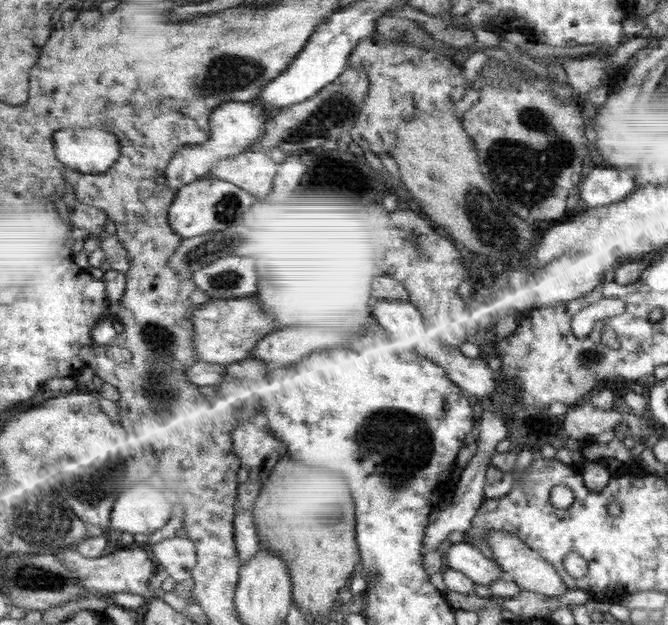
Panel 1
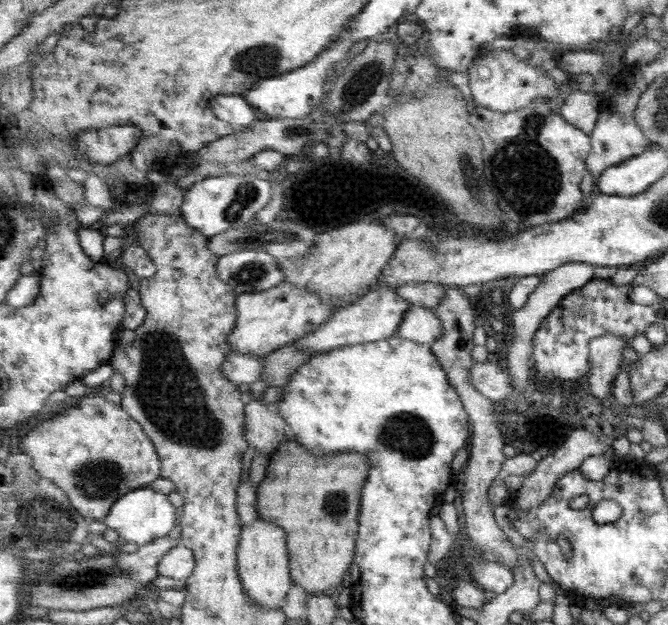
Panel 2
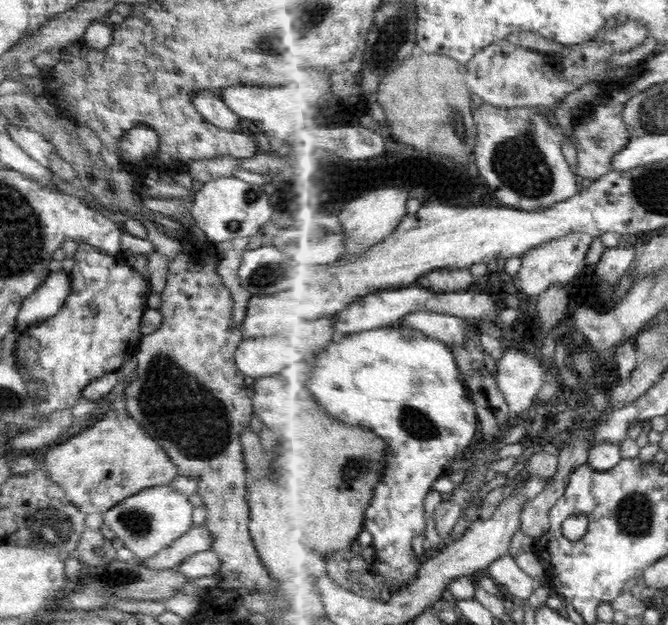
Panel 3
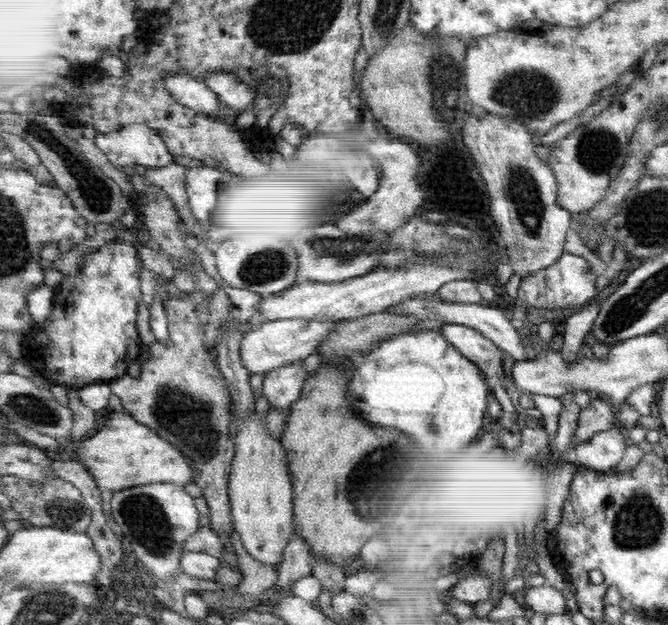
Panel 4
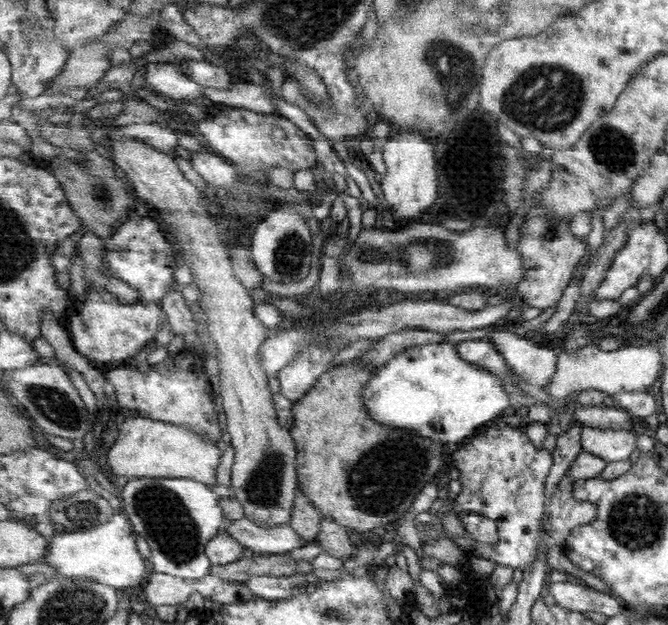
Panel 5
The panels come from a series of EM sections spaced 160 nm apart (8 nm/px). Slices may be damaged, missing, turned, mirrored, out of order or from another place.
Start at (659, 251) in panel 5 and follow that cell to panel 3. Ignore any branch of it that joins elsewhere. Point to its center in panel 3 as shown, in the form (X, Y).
(564, 259)

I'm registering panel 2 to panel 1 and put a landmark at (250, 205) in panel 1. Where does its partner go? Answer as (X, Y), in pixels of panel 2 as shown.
(256, 202)

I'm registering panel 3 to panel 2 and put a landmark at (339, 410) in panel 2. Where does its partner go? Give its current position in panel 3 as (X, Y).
(332, 393)

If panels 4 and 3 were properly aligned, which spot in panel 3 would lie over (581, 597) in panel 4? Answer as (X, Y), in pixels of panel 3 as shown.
(569, 587)

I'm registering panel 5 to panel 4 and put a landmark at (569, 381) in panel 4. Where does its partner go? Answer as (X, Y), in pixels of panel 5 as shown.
(574, 383)

